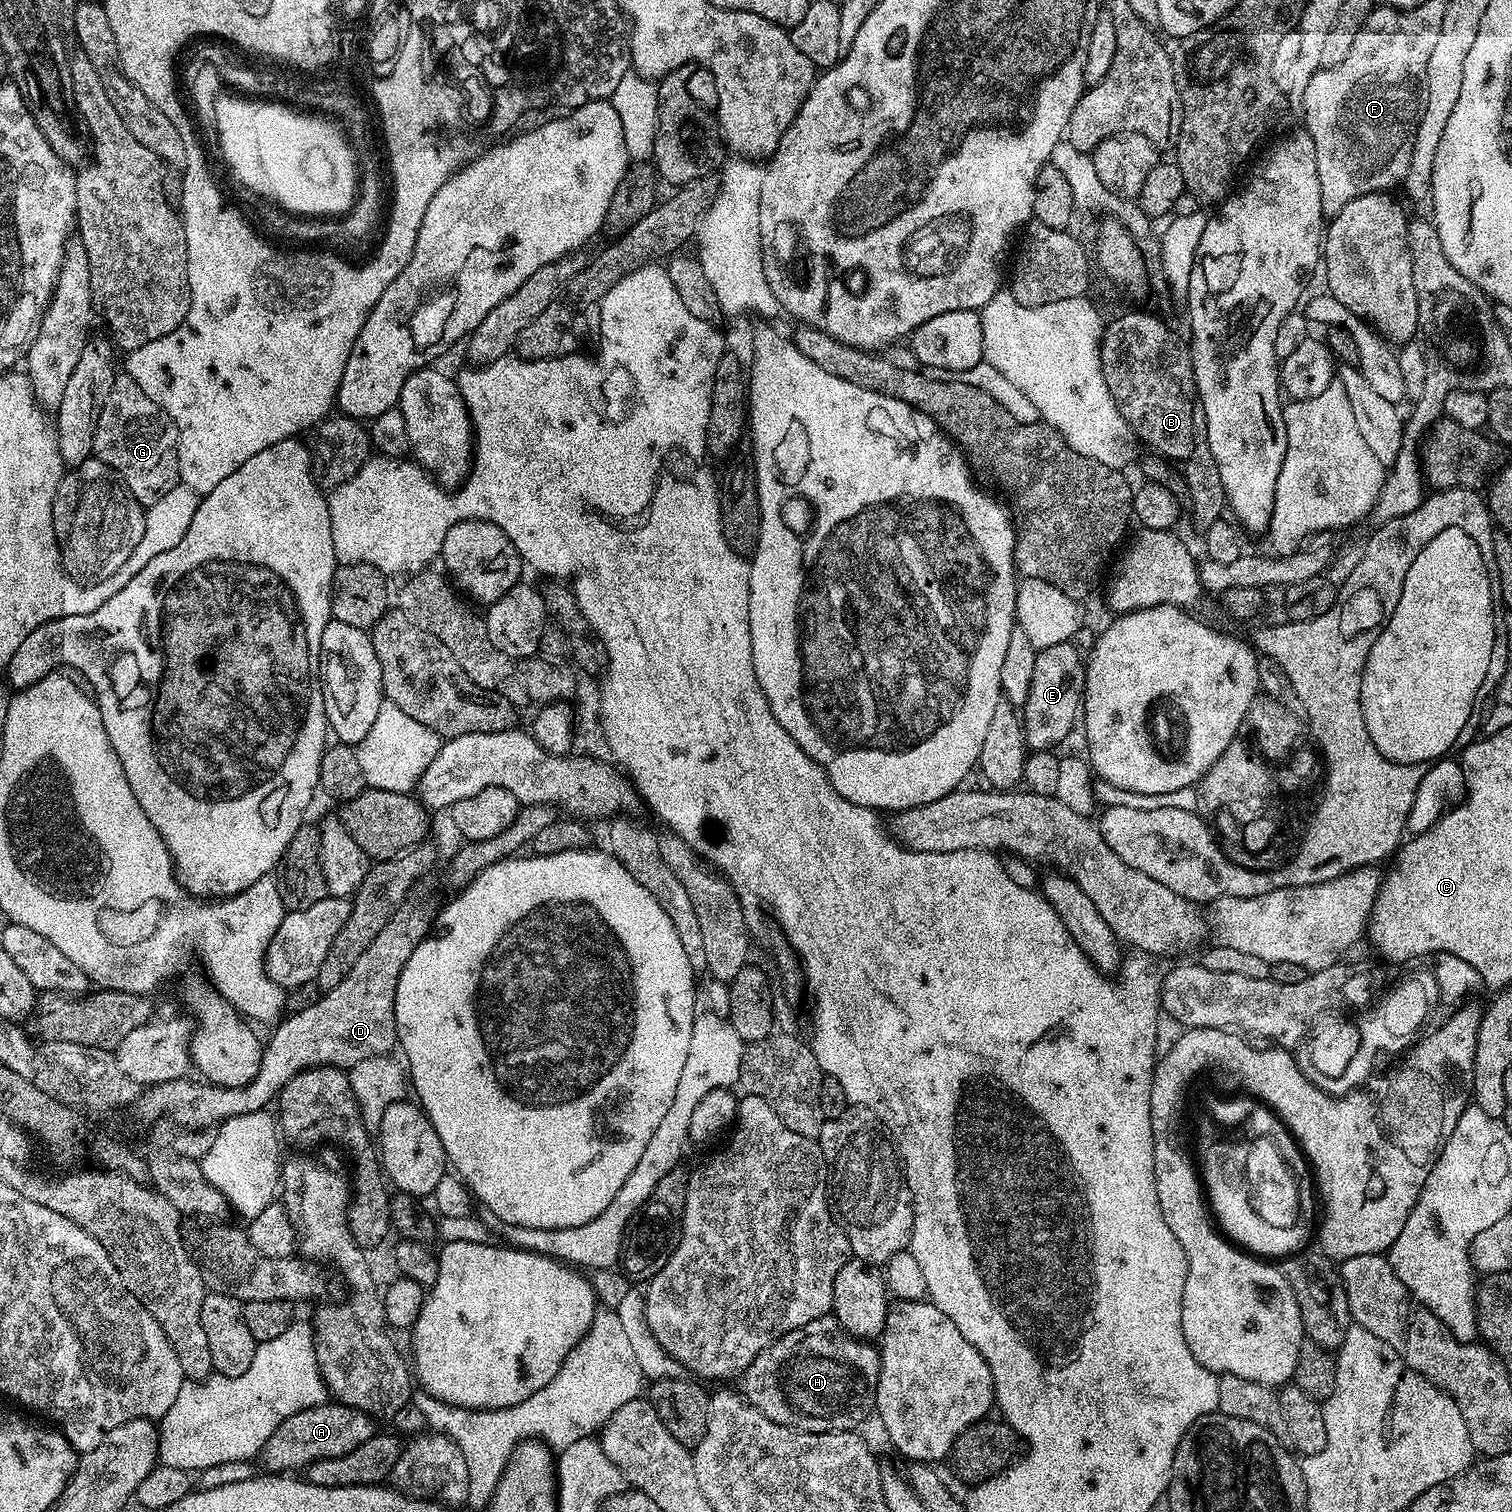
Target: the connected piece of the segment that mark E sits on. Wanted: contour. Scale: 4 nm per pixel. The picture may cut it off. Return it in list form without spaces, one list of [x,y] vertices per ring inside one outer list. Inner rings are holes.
[[[1067,642],[1049,648],[1042,649],[1036,653],[1034,662],[1034,678],[1030,678],[1030,694],[1028,700],[1022,706],[1022,723],[1024,725],[1024,742],[1032,750],[1052,750],[1060,744],[1072,732],[1072,727],[1077,727],[1078,717],[1082,712],[1082,701],[1084,699],[1084,669],[1086,667],[1085,657],[1081,649],[1075,643]]]

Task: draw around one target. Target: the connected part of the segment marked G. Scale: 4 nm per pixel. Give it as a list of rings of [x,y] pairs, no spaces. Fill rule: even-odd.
[[[124,370],[117,371],[114,386],[110,386],[110,394],[106,394],[106,402],[98,414],[92,456],[114,469],[128,493],[145,506],[158,502],[162,494],[180,483],[178,430],[172,419],[146,398],[142,386]]]

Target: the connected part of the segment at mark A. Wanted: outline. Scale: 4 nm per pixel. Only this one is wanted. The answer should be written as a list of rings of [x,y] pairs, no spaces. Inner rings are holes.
[[[325,1402],[302,1410],[298,1414],[290,1414],[286,1422],[270,1434],[266,1446],[259,1454],[259,1463],[264,1463],[269,1473],[272,1474],[296,1474],[299,1470],[306,1470],[314,1462],[322,1458],[342,1458],[342,1454],[350,1454],[350,1450],[358,1450],[362,1442],[377,1435],[373,1417],[368,1413],[351,1408],[345,1404]]]

